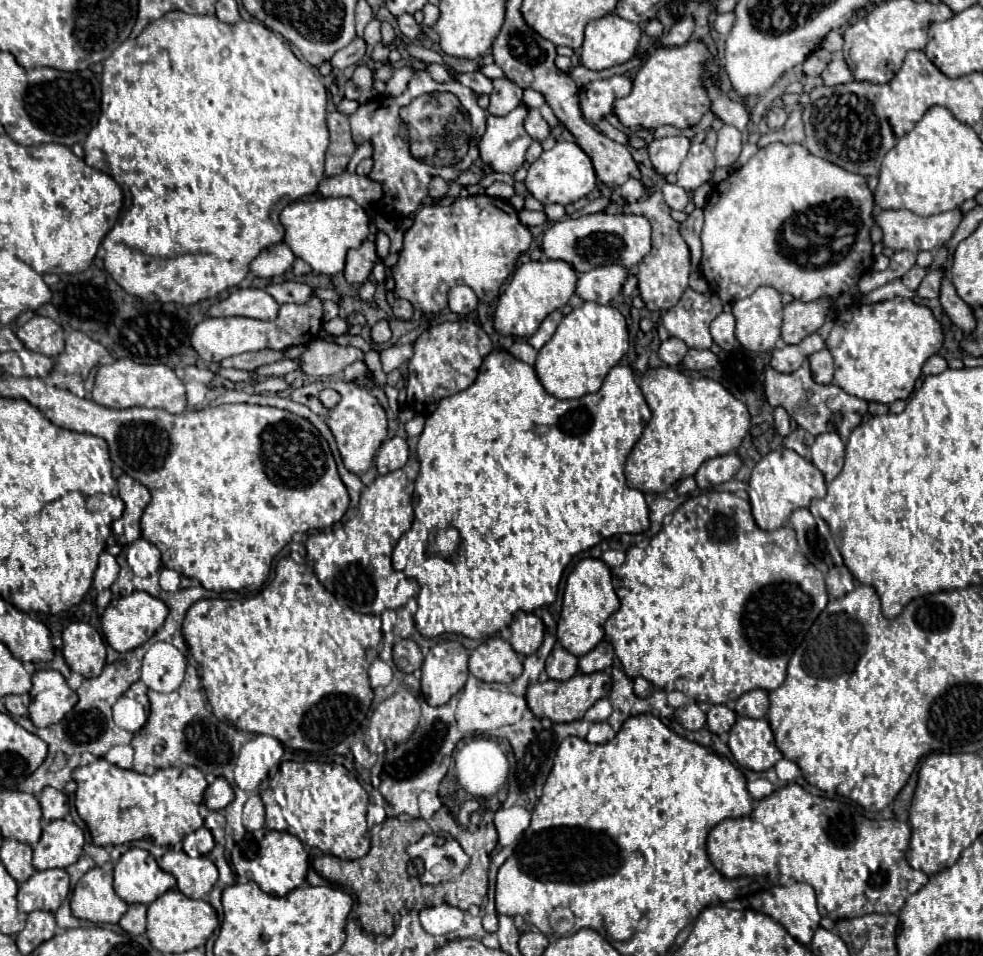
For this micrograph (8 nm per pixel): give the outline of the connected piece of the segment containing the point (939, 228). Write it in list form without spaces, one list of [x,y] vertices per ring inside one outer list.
[[[883,209],[879,211],[879,215],[875,215],[875,223],[881,227],[883,231],[883,245],[893,249],[893,251],[931,251],[935,247],[945,245],[951,237],[953,231],[957,229],[959,221],[961,221],[961,211],[947,211],[947,213],[939,213],[939,215],[931,215],[931,217],[919,217],[913,211],[907,209]]]

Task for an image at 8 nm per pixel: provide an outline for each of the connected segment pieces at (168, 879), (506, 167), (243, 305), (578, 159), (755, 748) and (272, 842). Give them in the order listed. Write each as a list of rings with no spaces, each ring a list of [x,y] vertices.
[[[131,847],[115,863],[115,893],[125,903],[153,903],[159,895],[177,885],[175,877],[165,873],[155,857],[145,851]]]
[[[519,105],[505,117],[487,115],[487,133],[479,141],[483,163],[499,173],[513,175],[525,163],[525,151],[533,143],[523,127],[527,107]]]
[[[237,289],[227,299],[209,307],[207,317],[253,317],[253,319],[275,319],[279,311],[277,301],[263,289]]]
[[[557,141],[557,145],[553,149],[543,151],[541,157],[529,165],[529,171],[525,177],[527,191],[543,205],[575,203],[581,197],[589,195],[595,189],[595,183],[597,183],[597,177],[595,177],[591,159],[583,153],[583,149],[577,143],[567,143],[567,141]]]
[[[739,717],[729,731],[727,745],[741,767],[757,773],[771,769],[779,759],[783,759],[767,719]]]
[[[267,827],[247,833],[231,851],[231,864],[238,883],[253,881],[261,887],[261,891],[271,895],[275,893],[279,897],[306,882],[309,859],[308,851],[305,851],[303,843],[295,835],[289,835],[285,831],[273,831]]]

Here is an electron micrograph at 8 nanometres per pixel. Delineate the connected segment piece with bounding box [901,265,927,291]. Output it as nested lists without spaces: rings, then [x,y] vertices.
[[[913,265],[911,267],[911,271],[907,273],[907,275],[903,275],[901,277],[901,281],[903,281],[903,285],[907,287],[907,289],[911,289],[911,291],[915,291],[917,287],[919,287],[919,283],[923,281],[923,277],[927,275],[927,269],[923,269],[923,267],[919,267],[919,265]]]

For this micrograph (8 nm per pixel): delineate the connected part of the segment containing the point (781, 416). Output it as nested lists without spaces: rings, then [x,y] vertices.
[[[775,407],[773,417],[775,417],[775,427],[777,427],[777,431],[779,431],[783,437],[789,435],[791,427],[789,427],[789,415],[787,415],[787,411],[785,411],[783,407]]]

